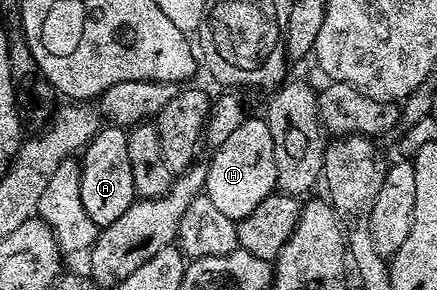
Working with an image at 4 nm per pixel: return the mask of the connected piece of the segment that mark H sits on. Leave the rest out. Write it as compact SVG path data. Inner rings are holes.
M246 116L241 126L220 141L213 153L213 158L207 161L209 170L205 180L204 196L215 203L218 211L230 217L232 221L242 221L263 199L277 189L274 144L271 130L265 119L260 116Z

